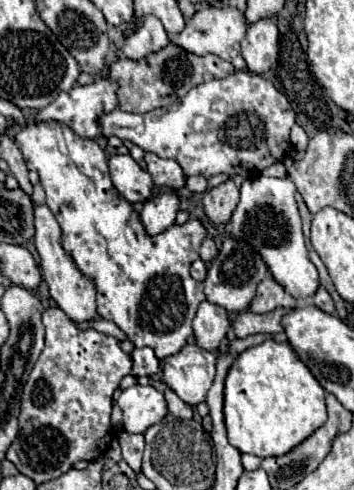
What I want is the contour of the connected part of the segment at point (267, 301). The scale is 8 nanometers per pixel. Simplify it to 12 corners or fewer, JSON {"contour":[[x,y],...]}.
{"contour":[[272,277],[258,285],[250,311],[294,307],[296,299]]}

